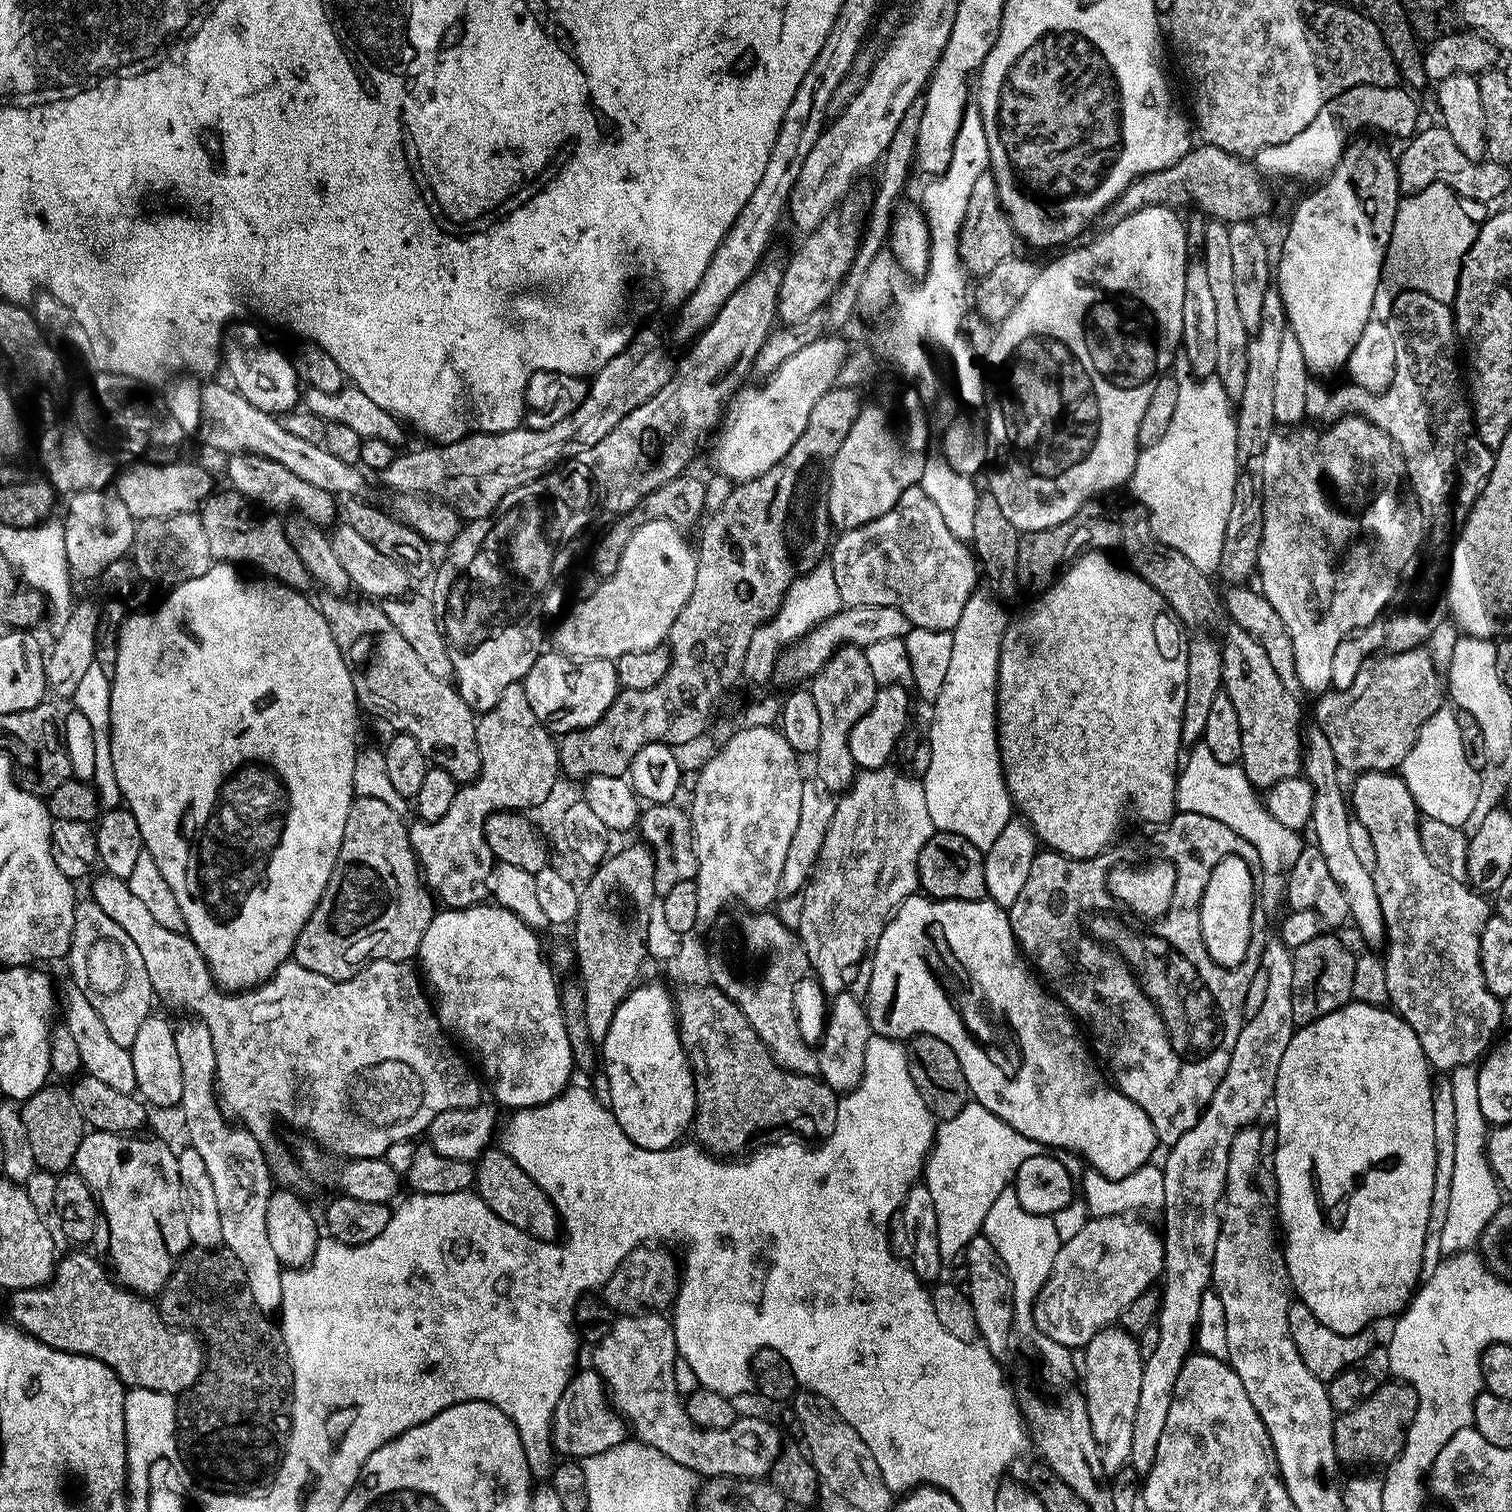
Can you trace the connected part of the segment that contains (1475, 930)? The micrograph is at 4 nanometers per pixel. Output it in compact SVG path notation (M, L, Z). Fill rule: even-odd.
M1391 771L1361 772L1355 777L1355 780L1356 785L1353 786L1352 792L1350 788L1350 804L1354 809L1354 819L1362 826L1366 826L1366 830L1370 830L1370 839L1374 841L1376 866L1372 877L1376 883L1378 902L1382 908L1382 918L1384 919L1385 941L1382 945L1382 952L1385 952L1385 955L1383 954L1382 961L1391 1007L1411 1026L1414 1034L1418 1034L1418 1042L1422 1042L1422 1050L1433 1069L1441 1068L1444 1074L1448 1074L1453 1068L1461 1068L1467 1064L1475 1065L1489 1051L1490 1045L1497 1039L1498 1033L1496 1034L1496 1031L1499 1030L1500 1024L1502 1025L1501 997L1496 996L1486 986L1480 965L1480 935L1488 921L1490 909L1484 904L1476 904L1475 898L1477 899L1477 897L1465 881L1450 878L1450 874L1442 874L1442 870L1438 870L1434 866L1434 862L1430 862L1430 858L1426 858L1426 850L1422 850L1422 842L1420 841L1420 820L1418 819L1415 800L1411 797L1410 790L1407 789L1406 782L1400 774L1393 774Z

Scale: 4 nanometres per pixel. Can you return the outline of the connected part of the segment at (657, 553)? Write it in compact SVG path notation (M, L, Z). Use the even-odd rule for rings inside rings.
M648 518L644 525L638 526L633 530L632 536L623 544L621 550L621 560L616 562L613 567L613 576L608 579L601 579L599 583L593 587L592 591L587 593L572 609L568 612L568 617L561 622L556 628L556 633L551 633L550 640L553 640L555 651L561 652L563 656L571 656L574 660L610 660L616 662L620 656L626 654L634 654L635 652L648 651L651 648L663 645L668 639L668 632L674 626L674 622L678 618L678 614L682 614L682 606L686 606L686 602L690 602L690 594L694 590L694 582L696 581L696 562L698 559L697 549L690 541L684 537L685 529L679 523L671 524L668 520L653 520Z

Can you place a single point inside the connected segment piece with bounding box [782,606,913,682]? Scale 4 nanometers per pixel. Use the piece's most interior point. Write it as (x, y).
(862, 626)

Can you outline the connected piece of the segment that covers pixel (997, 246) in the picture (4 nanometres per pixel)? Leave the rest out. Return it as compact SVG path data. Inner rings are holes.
M991 171L983 172L974 182L974 190L970 190L970 202L966 204L964 222L960 227L958 254L965 273L972 278L990 274L999 263L1014 256L1016 244L1018 237L1012 229L1012 217L1004 208L997 181Z

